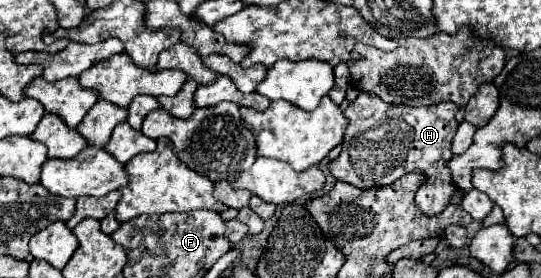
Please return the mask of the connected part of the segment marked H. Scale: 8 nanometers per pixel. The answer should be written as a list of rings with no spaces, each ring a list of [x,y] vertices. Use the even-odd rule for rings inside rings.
[[[361,93],[347,109],[345,117],[349,121],[343,135],[341,155],[329,163],[329,171],[335,179],[349,183],[359,189],[371,189],[381,185],[391,185],[405,173],[421,171],[429,179],[418,189],[415,203],[425,215],[437,215],[449,205],[453,195],[453,179],[447,167],[451,155],[451,139],[457,131],[455,103],[439,103],[437,107],[401,107],[389,105],[377,95]]]

